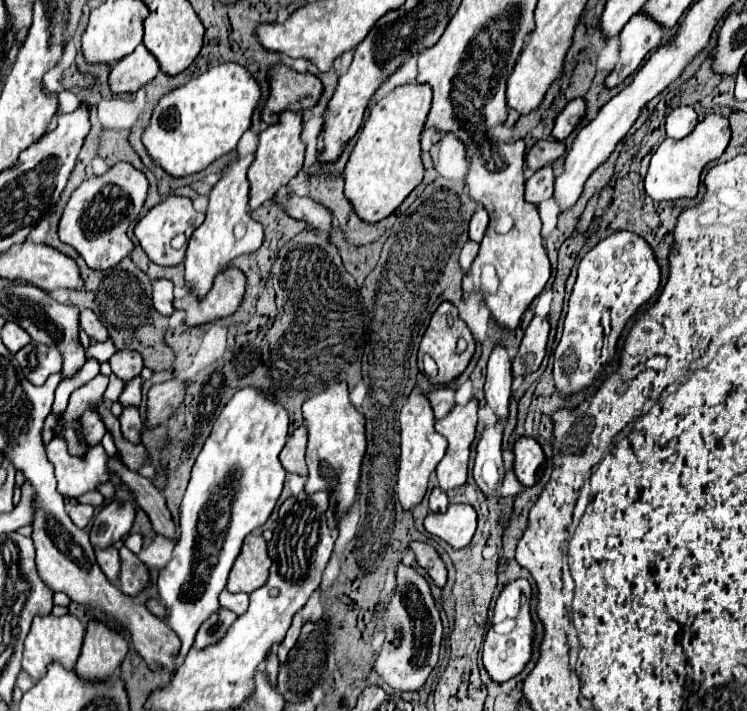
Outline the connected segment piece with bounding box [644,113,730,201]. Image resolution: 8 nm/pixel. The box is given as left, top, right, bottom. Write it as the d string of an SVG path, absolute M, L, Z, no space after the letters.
M708 115L706 119L702 119L696 129L684 137L684 139L666 139L660 143L660 147L656 149L656 153L652 155L650 161L650 169L646 173L644 179L644 187L646 193L654 199L654 201L676 201L676 199L694 199L700 191L700 175L702 169L718 159L724 149L728 147L730 141L730 123L726 117L722 115Z

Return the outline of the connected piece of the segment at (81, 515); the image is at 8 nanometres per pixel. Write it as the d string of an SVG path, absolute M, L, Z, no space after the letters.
M76 505L76 507L70 509L70 519L72 519L72 521L76 523L76 527L80 527L80 529L84 529L84 527L90 523L92 515L94 515L94 507L92 507L92 505Z

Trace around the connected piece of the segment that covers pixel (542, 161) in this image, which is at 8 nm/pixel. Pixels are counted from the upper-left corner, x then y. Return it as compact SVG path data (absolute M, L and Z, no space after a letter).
M544 139L538 141L526 155L526 165L532 171L538 171L544 165L552 165L558 157L562 157L566 153L566 145L562 141L554 141L554 139Z

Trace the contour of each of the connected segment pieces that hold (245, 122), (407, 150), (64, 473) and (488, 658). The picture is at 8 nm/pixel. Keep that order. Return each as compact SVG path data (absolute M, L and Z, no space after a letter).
M222 63L218 67L208 69L200 77L190 79L186 85L170 91L168 95L164 95L160 103L154 107L150 127L146 127L142 141L150 157L172 177L184 177L184 175L198 173L206 169L212 161L236 149L242 133L250 129L252 125L252 115L260 99L262 99L262 89L256 77L250 77L250 73L246 73L246 69L242 69L242 65L238 63Z
M406 83L392 89L370 109L344 169L344 193L364 221L376 223L388 217L400 207L410 191L420 185L424 175L420 137L430 111L430 101L430 85Z
M54 435L46 447L46 453L50 463L56 467L58 491L64 497L80 497L88 491L96 491L98 485L110 481L110 455L102 445L88 447L84 455L70 455L66 439Z
M516 579L504 587L504 591L496 601L491 628L482 643L482 663L490 673L490 677L498 683L516 677L524 669L524 665L532 659L532 641L536 627L530 613L530 599L532 599L530 581Z

